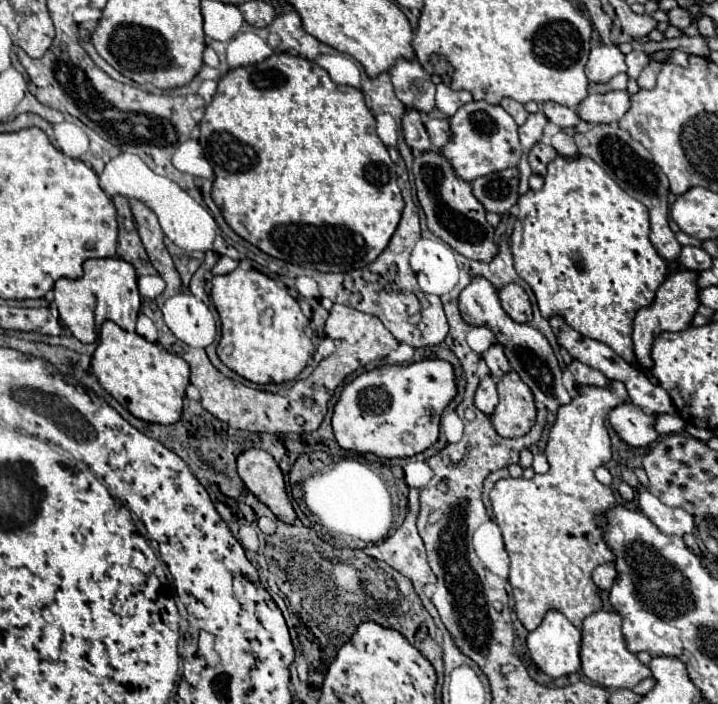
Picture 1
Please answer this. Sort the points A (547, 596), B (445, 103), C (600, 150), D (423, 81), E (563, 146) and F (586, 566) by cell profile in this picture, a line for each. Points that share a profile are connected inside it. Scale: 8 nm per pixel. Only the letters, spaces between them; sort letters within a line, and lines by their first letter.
A F
B
C
D
E

